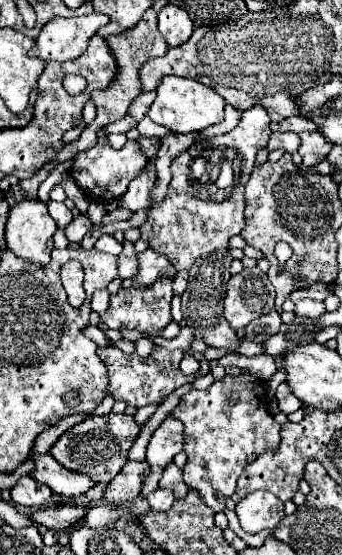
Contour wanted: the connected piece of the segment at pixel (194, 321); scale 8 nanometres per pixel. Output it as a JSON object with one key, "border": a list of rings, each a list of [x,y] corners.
{"border":[[[215,250],[213,254],[199,258],[189,270],[189,284],[181,298],[183,298],[183,318],[185,318],[185,324],[191,328],[193,336],[203,340],[211,348],[223,348],[235,354],[239,350],[241,338],[235,334],[235,330],[229,326],[229,322],[223,316],[223,298],[225,298],[229,276],[231,276],[229,274],[231,260],[233,258],[229,250]]]}

